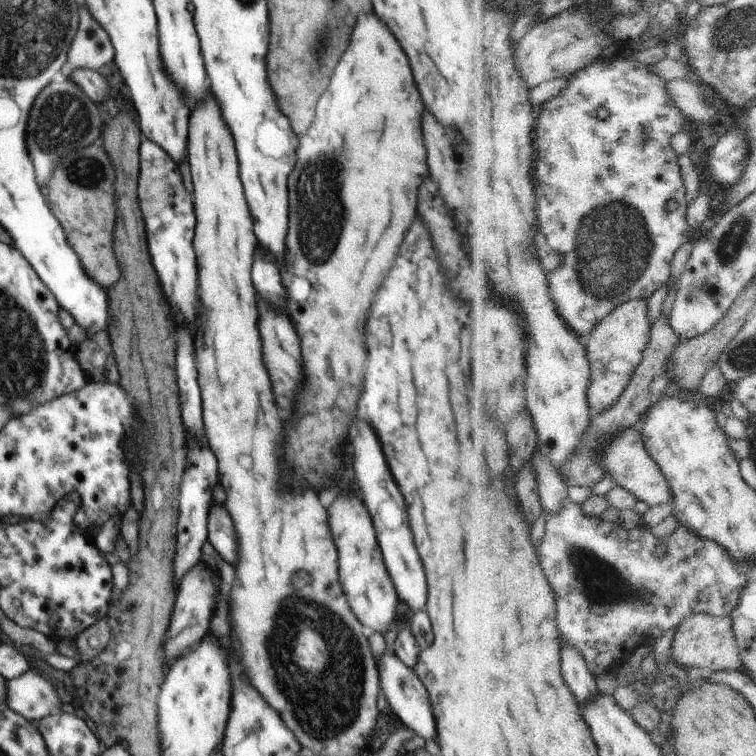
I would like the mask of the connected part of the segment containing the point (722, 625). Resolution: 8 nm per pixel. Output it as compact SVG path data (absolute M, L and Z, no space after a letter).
M696 613L677 629L671 652L678 666L684 669L690 666L710 668L714 672L720 670L745 671L743 655L739 639L735 633L735 618L733 615L719 617L712 613Z

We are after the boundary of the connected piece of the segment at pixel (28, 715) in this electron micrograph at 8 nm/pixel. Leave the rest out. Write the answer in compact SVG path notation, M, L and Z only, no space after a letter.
M32 670L7 681L5 703L26 720L39 721L58 710L56 688Z

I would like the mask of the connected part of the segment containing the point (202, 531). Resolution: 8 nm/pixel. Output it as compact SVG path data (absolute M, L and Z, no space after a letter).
M190 448L188 450L188 464L186 464L185 470L182 492L180 492L180 516L177 522L176 550L173 562L173 573L175 574L173 582L176 585L202 558L202 546L204 546L206 534L208 534L206 532L206 518L208 518L212 488L214 488L214 482L218 478L216 458L208 448Z

